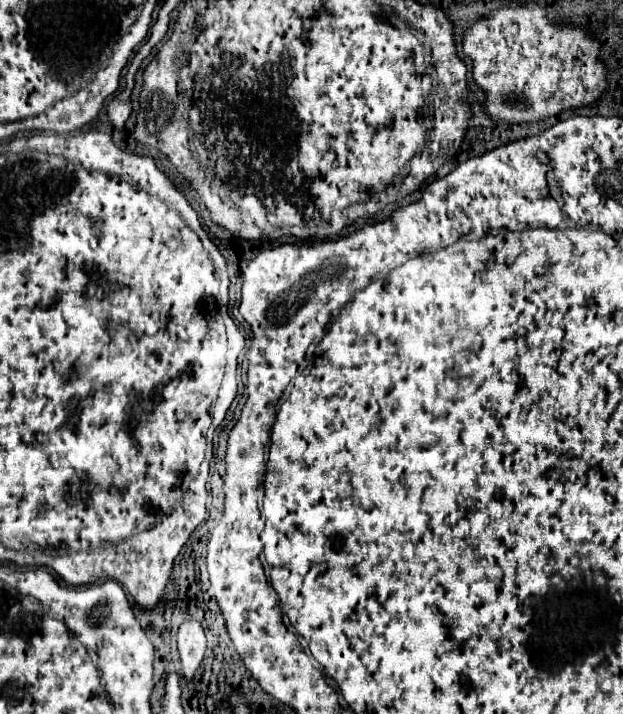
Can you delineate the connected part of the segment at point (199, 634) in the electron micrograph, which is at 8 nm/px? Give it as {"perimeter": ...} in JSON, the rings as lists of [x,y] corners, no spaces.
{"perimeter":[[[187,619],[177,633],[177,647],[179,647],[179,659],[183,665],[183,677],[189,681],[193,679],[195,671],[199,669],[203,655],[205,655],[205,633],[199,621],[195,619]]]}

